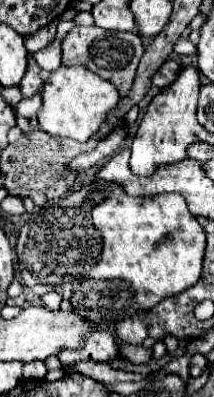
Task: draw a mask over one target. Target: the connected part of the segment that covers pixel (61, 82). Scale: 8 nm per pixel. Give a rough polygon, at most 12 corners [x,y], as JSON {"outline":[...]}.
{"outline":[[87,68],[51,72],[39,128],[87,142],[119,104]]}

